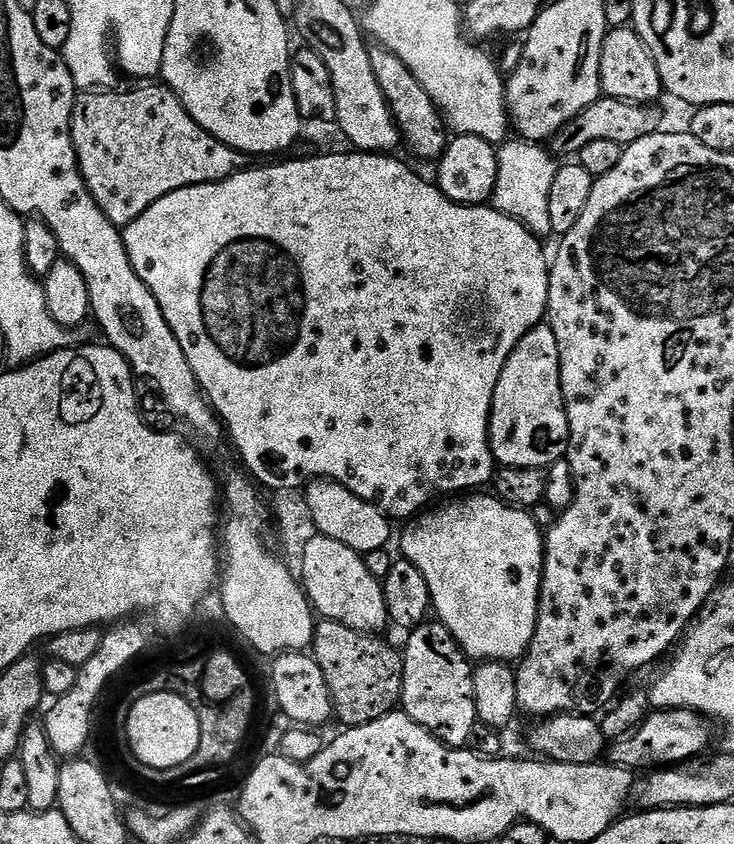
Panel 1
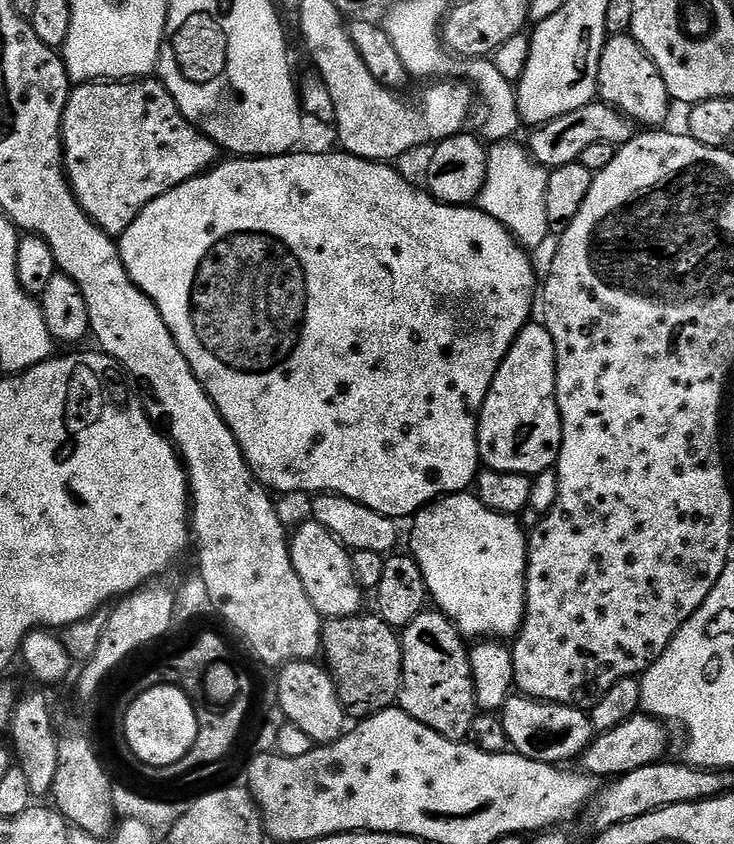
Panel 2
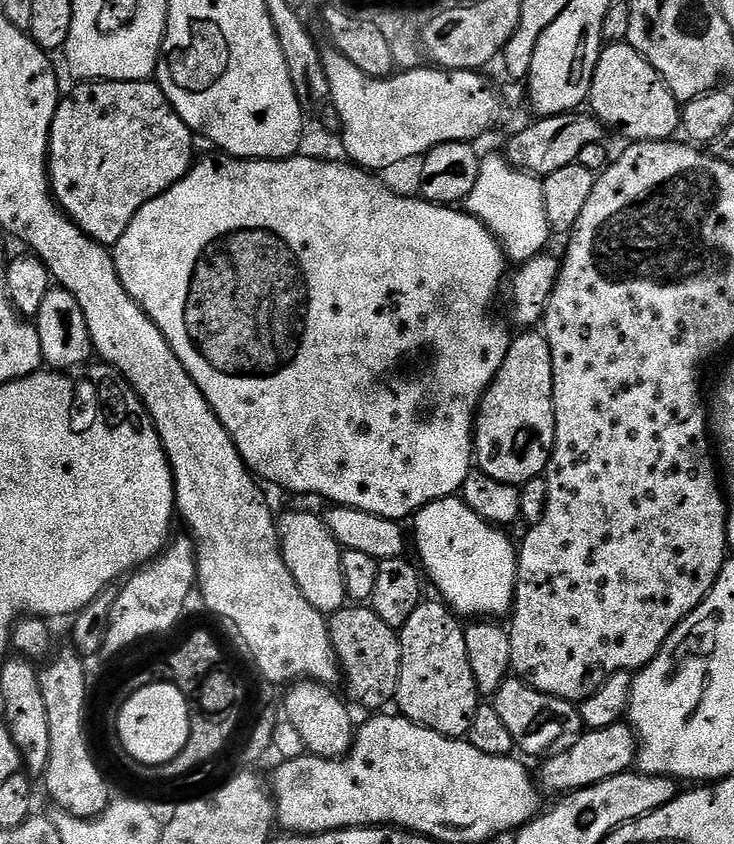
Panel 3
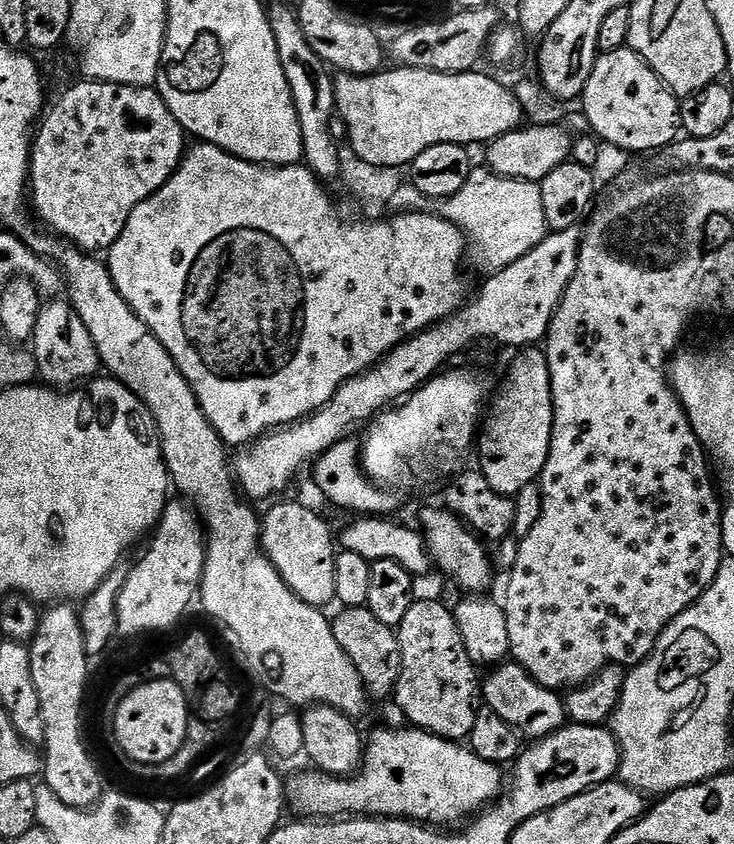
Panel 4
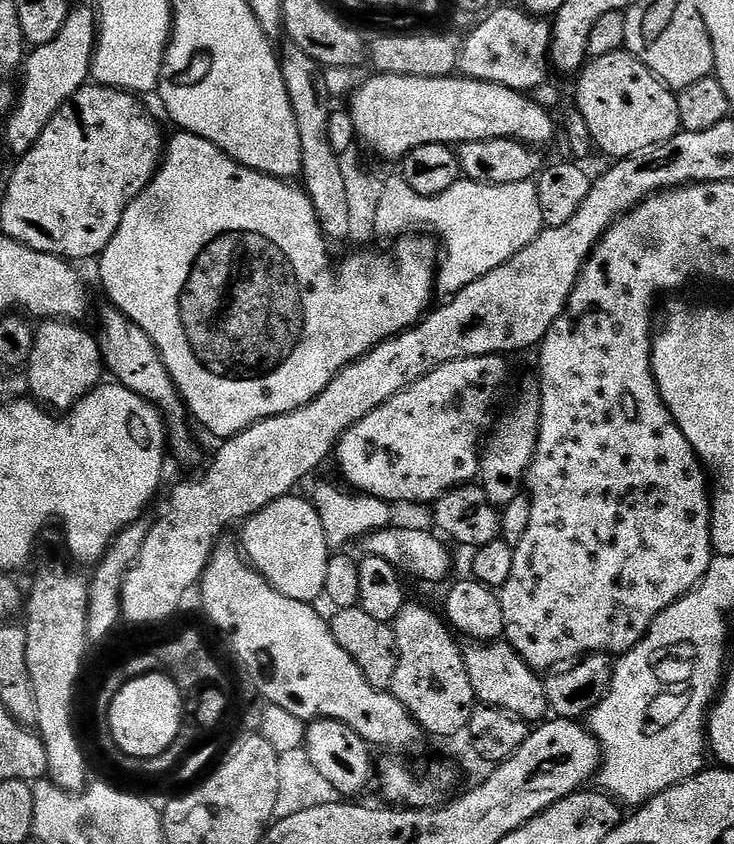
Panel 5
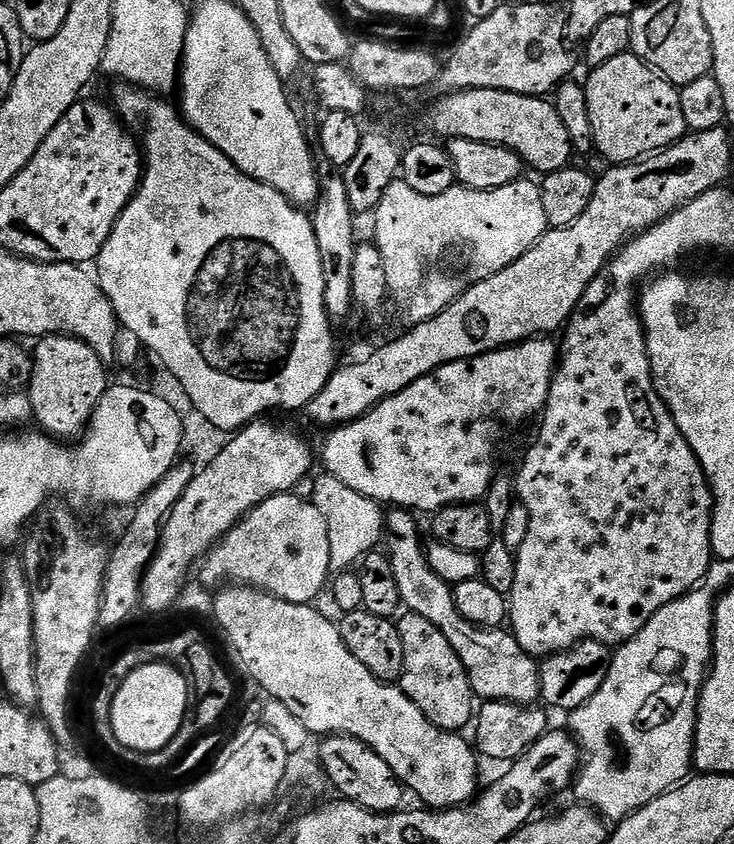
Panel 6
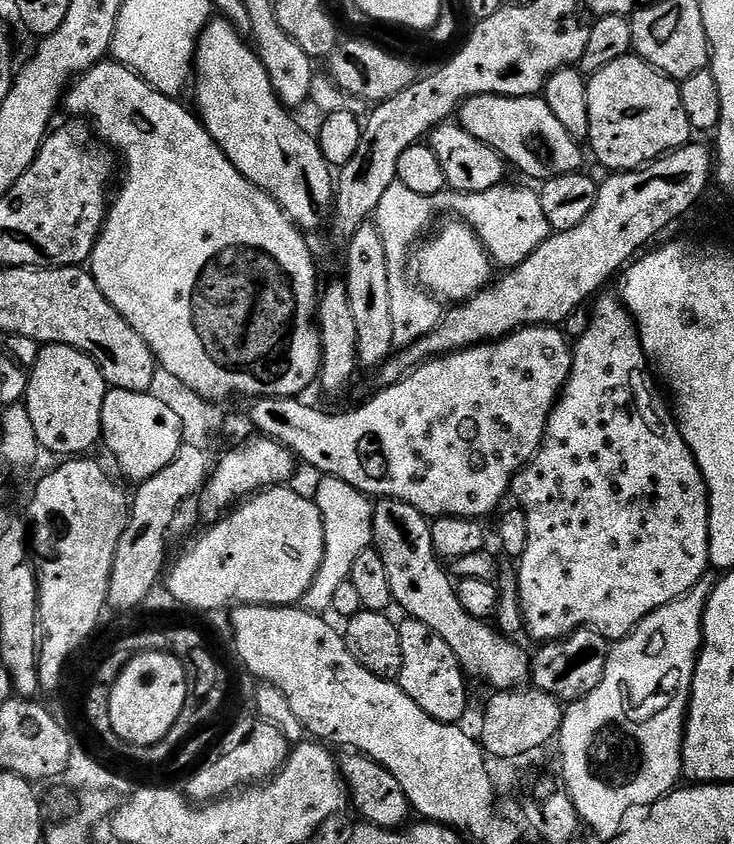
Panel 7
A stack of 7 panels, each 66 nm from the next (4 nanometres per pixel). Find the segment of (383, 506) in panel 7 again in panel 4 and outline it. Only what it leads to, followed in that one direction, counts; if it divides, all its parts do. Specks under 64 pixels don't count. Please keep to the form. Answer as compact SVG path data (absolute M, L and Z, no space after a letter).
M505 662L493 667L489 672L492 673L488 677L485 675L482 680L483 703L494 714L498 714L498 718L502 718L502 722L506 722L511 728L516 729L521 737L535 742L542 739L543 736L549 736L556 732L557 729L564 727L566 723L566 704L559 691L542 686L528 675L525 668L515 662Z

